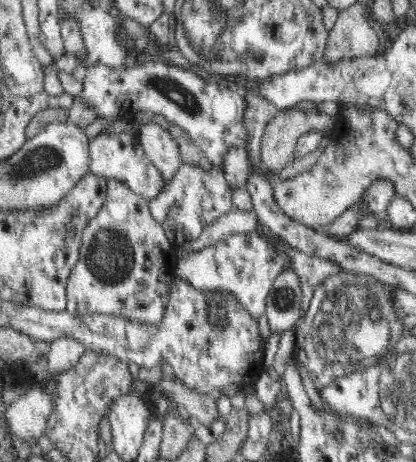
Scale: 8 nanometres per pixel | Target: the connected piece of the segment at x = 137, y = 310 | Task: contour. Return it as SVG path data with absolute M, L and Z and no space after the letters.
M107 179L106 195L104 203L97 212L96 217L88 222L88 225L83 229L82 244L79 251L79 258L76 261L76 265L72 267L70 275L68 275L68 283L66 283L66 299L67 310L71 313L83 316L90 314L108 314L111 316L120 316L132 321L139 321L140 323L149 323L150 325L156 325L162 321L164 313L166 311L166 303L168 303L168 293L172 287L172 279L176 276L175 269L178 264L177 256L175 255L176 247L170 243L170 240L165 234L164 228L156 221L149 213L148 200L142 197L140 194L134 193L134 191L128 188L126 182Z

